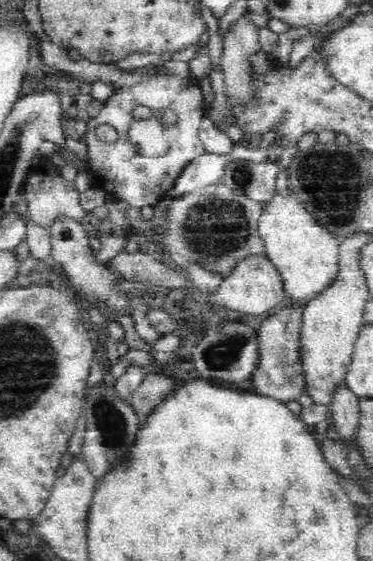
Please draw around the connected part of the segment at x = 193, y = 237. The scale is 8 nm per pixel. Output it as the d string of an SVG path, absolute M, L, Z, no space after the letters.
M221 182L193 188L173 200L161 240L177 267L186 269L188 262L192 261L207 271L220 273L224 278L241 256L264 250L257 228L261 208L263 204L259 201L237 193Z

